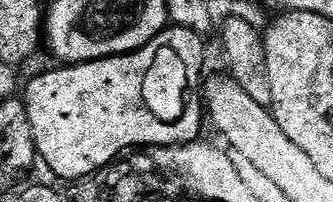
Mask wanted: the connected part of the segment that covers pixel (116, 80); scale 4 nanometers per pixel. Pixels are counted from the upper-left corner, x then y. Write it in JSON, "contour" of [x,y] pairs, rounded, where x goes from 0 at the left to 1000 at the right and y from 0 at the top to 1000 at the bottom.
{"contour":[[[508,129],[411,257],[324,277],[318,297],[276,297],[267,317],[171,327],[162,356],[105,381],[75,436],[69,510],[120,807],[135,807],[177,886],[216,901],[318,832],[384,733],[456,743],[583,708],[601,678],[592,668],[604,653],[604,589],[613,599],[622,574],[610,530],[619,223],[607,163]]]}

